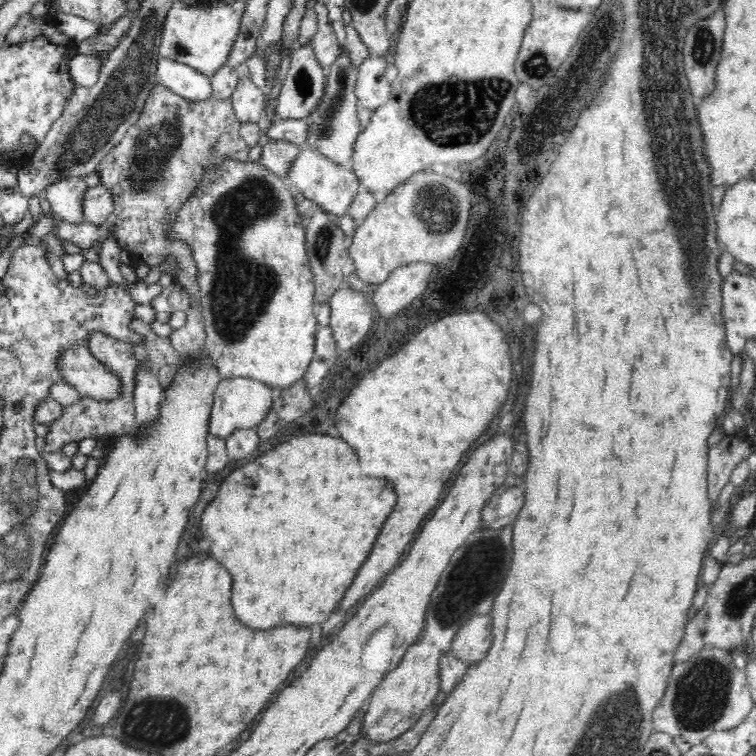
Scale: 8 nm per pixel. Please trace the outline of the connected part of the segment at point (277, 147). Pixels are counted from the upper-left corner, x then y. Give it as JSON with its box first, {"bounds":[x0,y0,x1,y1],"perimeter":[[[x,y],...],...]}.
{"bounds":[257,140,300,179],"perimeter":[[[267,140],[261,148],[262,152],[260,152],[257,163],[266,170],[288,179],[290,170],[300,154],[298,148],[293,143],[274,140]]]}

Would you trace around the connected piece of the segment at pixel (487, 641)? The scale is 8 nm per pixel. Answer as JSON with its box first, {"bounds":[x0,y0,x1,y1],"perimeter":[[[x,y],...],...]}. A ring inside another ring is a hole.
{"bounds":[452,615,493,665],"perimeter":[[[477,615],[468,620],[452,642],[452,657],[471,665],[482,660],[492,646],[493,630],[490,615]]]}

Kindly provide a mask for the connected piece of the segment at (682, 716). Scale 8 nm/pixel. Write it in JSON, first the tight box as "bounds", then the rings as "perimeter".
{"bounds":[653,645,753,754],"perimeter":[[[704,645],[685,661],[673,663],[664,696],[653,710],[653,730],[672,735],[682,754],[711,732],[738,726],[752,707],[753,698],[744,672],[734,663],[731,650]]]}

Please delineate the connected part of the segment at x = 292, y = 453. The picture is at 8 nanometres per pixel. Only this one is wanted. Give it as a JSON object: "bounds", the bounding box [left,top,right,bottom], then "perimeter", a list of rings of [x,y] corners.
{"bounds":[200,432,396,630],"perimeter":[[[310,432],[292,436],[274,452],[244,464],[240,472],[231,470],[220,484],[216,498],[202,512],[200,532],[210,542],[216,560],[232,574],[230,598],[240,622],[262,630],[282,624],[308,626],[326,622],[334,612],[396,504],[396,494],[386,480],[352,472],[356,466],[354,448],[342,438]]]}

